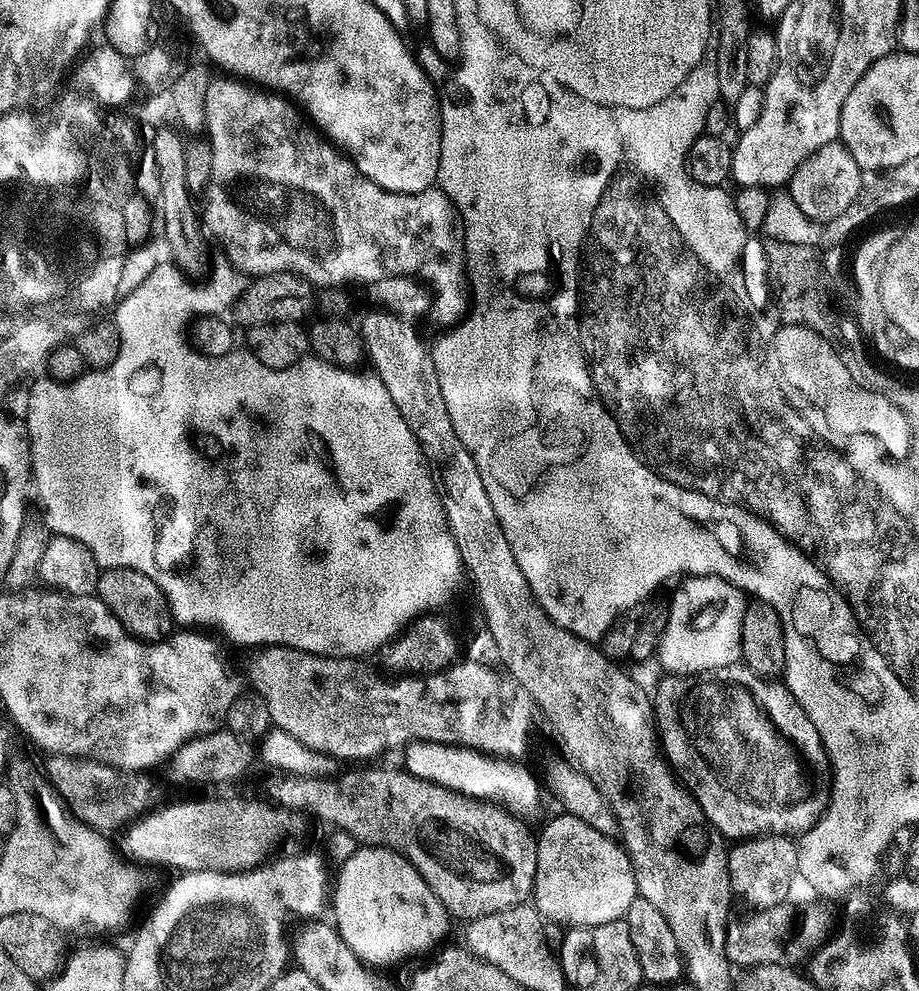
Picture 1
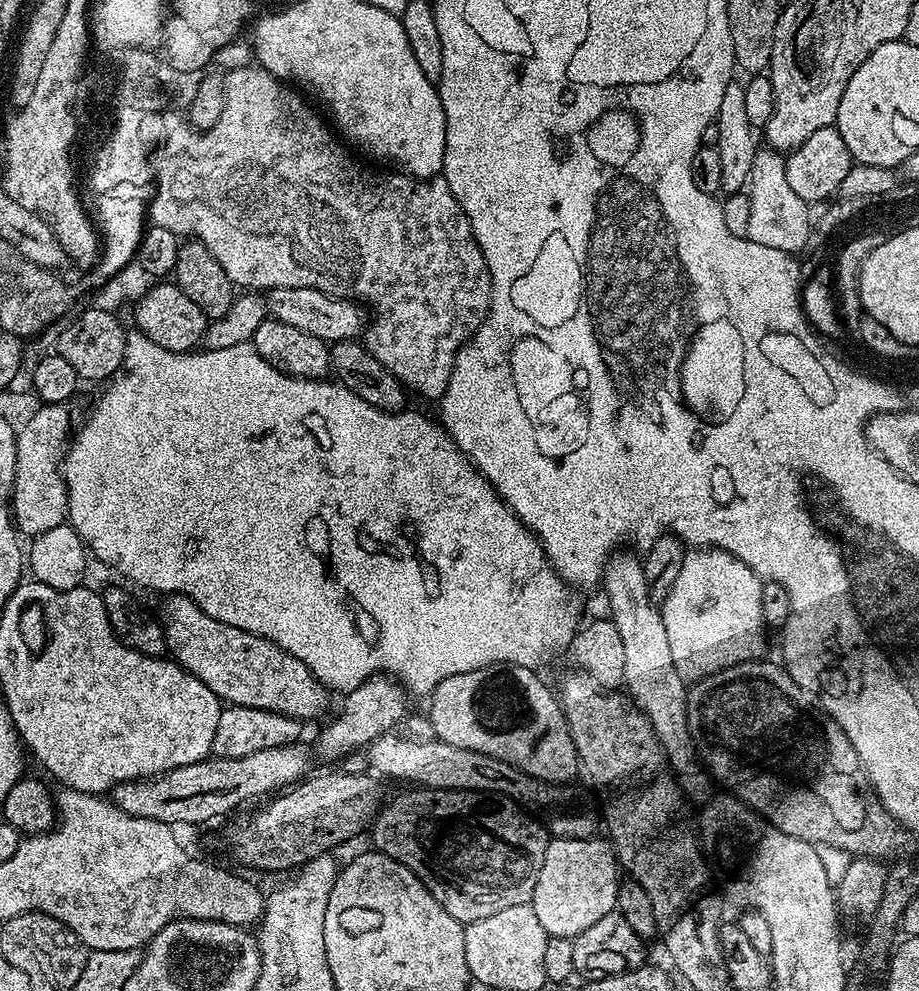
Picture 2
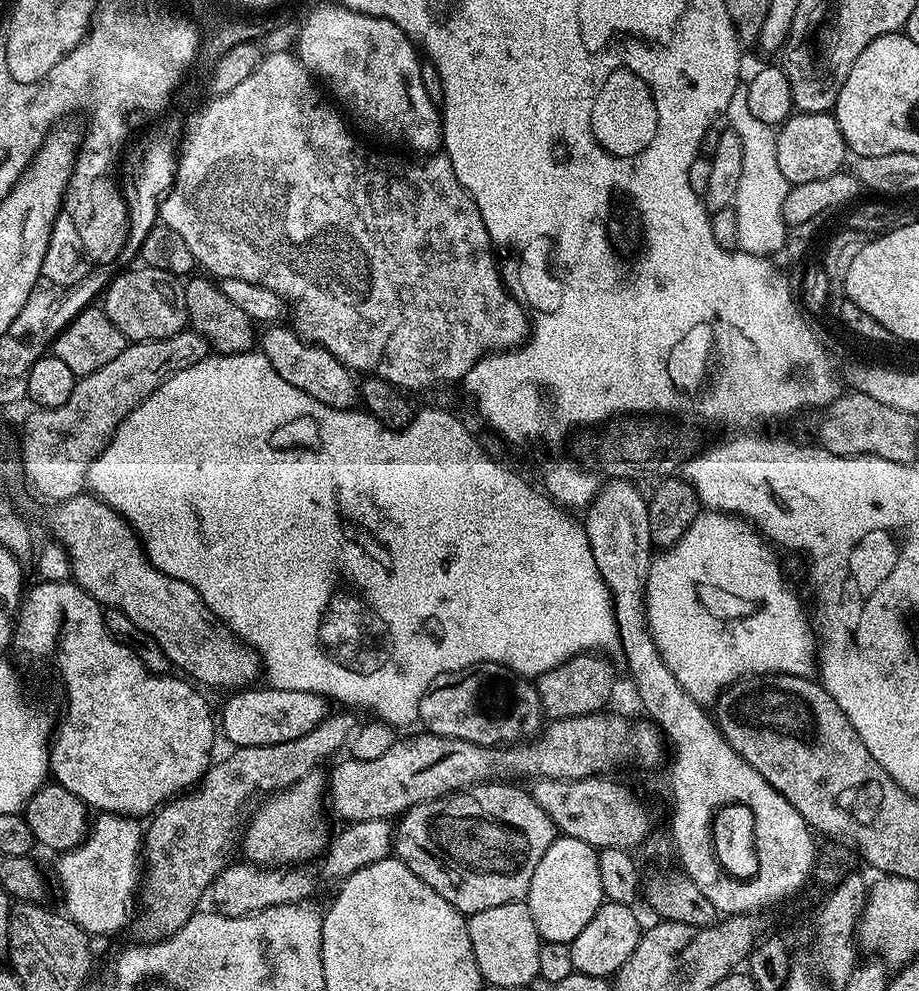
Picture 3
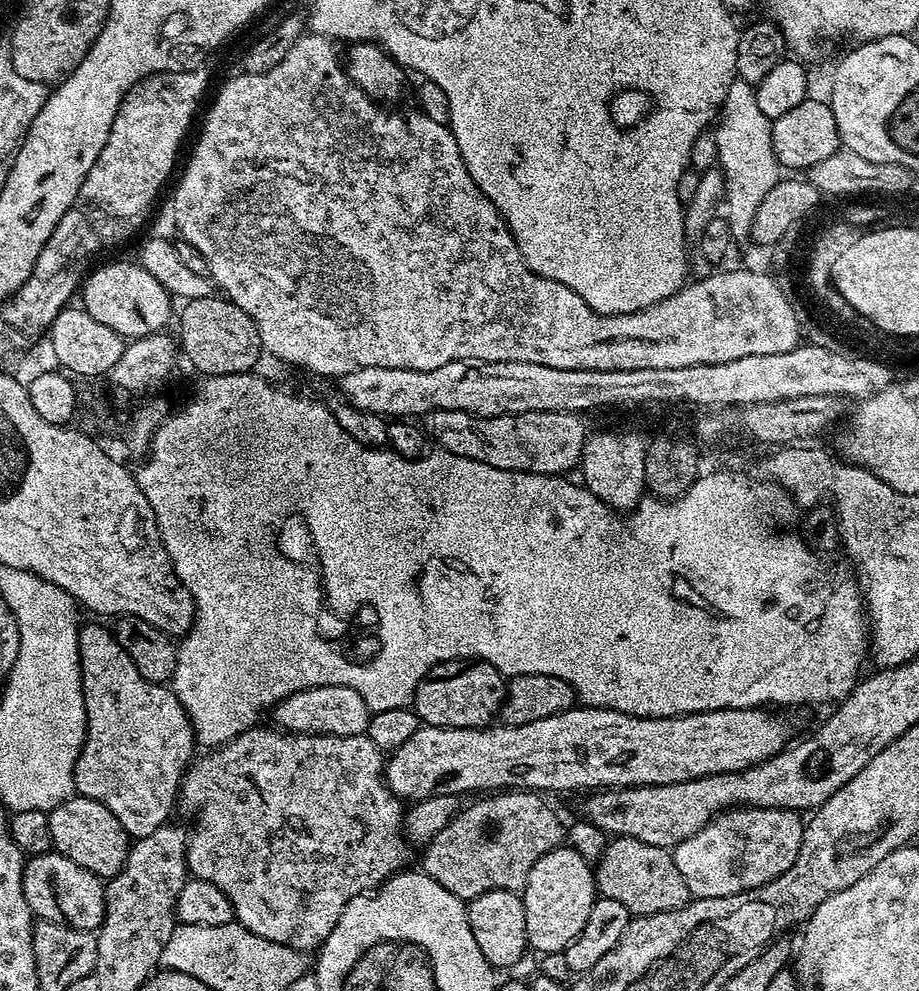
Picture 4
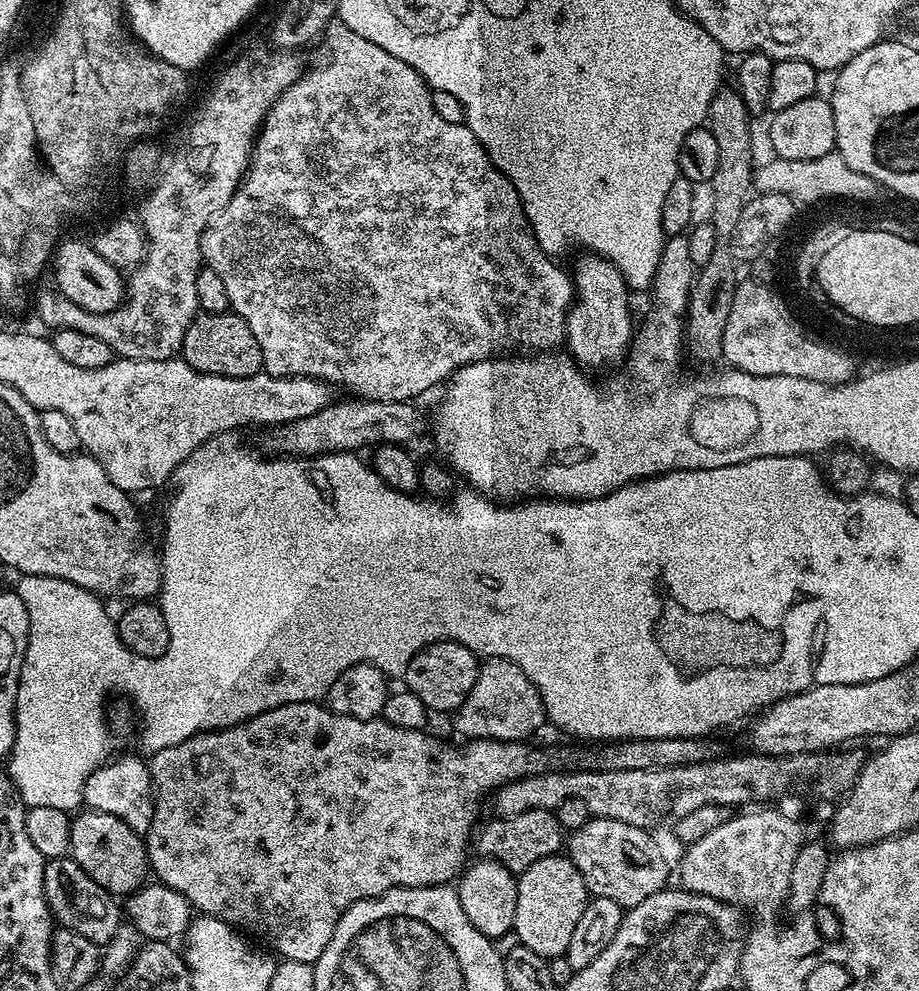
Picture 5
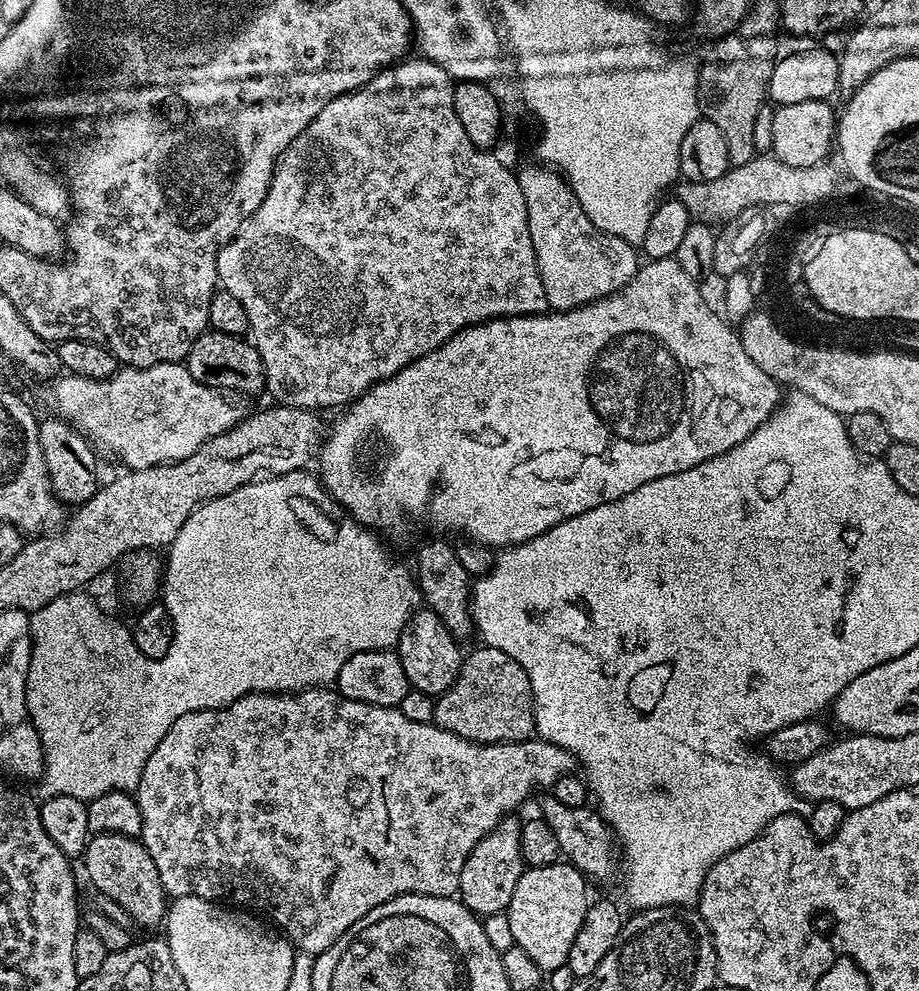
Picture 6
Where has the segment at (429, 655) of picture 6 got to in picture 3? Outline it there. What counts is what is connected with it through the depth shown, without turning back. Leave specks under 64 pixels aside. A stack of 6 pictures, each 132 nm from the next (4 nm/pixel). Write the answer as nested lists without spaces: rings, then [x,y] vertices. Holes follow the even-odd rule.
[[[471,664],[469,668],[457,672],[443,672],[441,676],[434,678],[434,682],[420,699],[419,723],[424,724],[423,727],[433,736],[458,738],[462,742],[487,748],[527,742],[541,731],[545,720],[544,711],[540,709],[535,683],[516,672],[511,672],[502,664]]]

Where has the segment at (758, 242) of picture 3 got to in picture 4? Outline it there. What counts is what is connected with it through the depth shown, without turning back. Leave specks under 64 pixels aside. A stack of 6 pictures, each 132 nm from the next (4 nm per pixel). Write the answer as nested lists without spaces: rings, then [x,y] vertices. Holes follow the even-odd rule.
[[[732,80],[714,131],[719,152],[717,163],[725,179],[724,217],[733,241],[747,243],[751,239],[758,206],[780,179],[780,167],[773,148],[772,121],[758,107],[755,85],[744,80]]]

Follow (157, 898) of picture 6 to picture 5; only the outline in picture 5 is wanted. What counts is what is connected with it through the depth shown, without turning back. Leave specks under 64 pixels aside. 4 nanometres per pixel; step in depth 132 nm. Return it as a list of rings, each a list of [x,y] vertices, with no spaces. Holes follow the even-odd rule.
[[[81,811],[72,822],[70,846],[70,855],[78,862],[78,866],[82,866],[82,870],[86,870],[86,874],[90,874],[90,878],[94,878],[98,886],[102,886],[117,898],[127,898],[139,891],[145,886],[147,876],[150,876],[144,836],[130,830],[130,826],[126,826],[122,818],[114,818],[114,814]]]

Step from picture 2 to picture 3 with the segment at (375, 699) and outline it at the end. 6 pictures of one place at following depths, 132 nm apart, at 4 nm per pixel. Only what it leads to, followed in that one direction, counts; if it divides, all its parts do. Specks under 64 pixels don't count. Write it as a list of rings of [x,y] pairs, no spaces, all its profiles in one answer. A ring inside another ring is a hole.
[[[340,710],[337,716],[336,713],[329,715],[327,720],[310,730],[310,734],[302,734],[302,738],[290,742],[278,742],[275,746],[233,747],[232,756],[225,760],[217,759],[205,772],[204,779],[195,790],[170,800],[147,821],[142,845],[142,860],[146,865],[142,872],[142,904],[143,908],[145,904],[145,908],[144,913],[142,908],[134,920],[134,929],[144,939],[141,941],[159,942],[168,939],[198,911],[201,907],[200,899],[203,896],[205,899],[213,880],[230,864],[228,855],[232,852],[232,843],[235,840],[237,843],[238,840],[236,823],[240,820],[244,803],[259,788],[264,794],[275,794],[313,775],[323,760],[330,759],[343,744],[345,747],[351,741],[353,732],[358,728],[358,721],[351,714],[353,715],[351,711]]]

